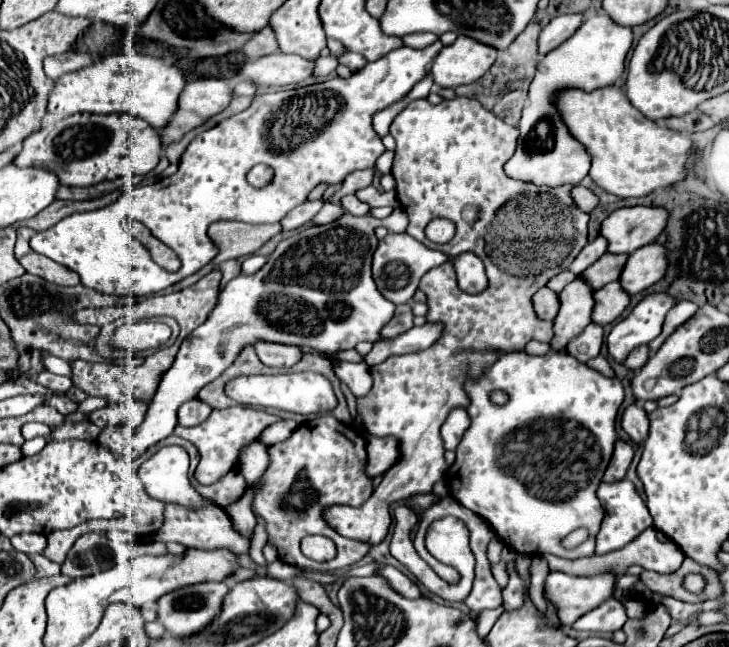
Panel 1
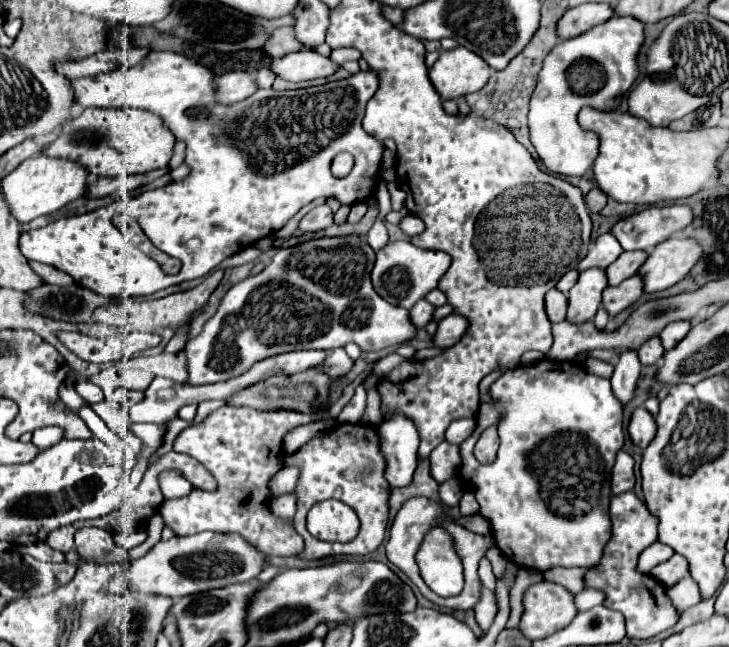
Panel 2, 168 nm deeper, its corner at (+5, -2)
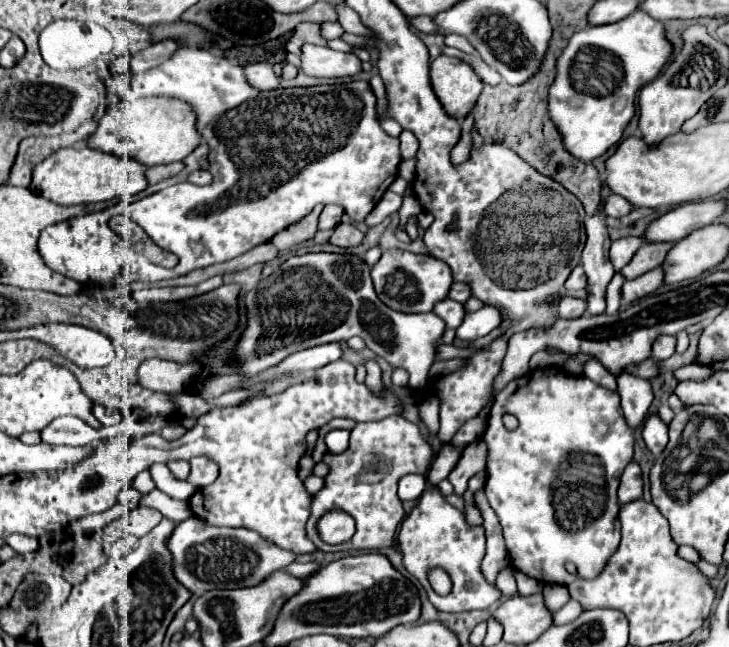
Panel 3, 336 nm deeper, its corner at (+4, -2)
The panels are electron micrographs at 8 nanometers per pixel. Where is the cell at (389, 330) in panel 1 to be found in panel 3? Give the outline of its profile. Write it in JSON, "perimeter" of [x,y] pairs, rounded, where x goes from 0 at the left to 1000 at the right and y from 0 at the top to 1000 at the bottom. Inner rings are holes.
{"perimeter":[[[616,461],[608,464],[608,467],[602,467],[602,470],[597,470],[594,482],[597,482],[602,491],[610,495],[610,501],[613,501],[616,510],[627,510],[627,507],[632,504],[638,485],[641,485],[641,482],[638,482],[638,473],[635,473],[632,467],[624,467],[624,464],[616,464]]]}

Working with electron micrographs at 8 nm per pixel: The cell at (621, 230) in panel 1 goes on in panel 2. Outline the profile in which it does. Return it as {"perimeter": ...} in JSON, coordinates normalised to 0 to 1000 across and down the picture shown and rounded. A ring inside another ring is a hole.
{"perimeter":[[[925,315],[911,321],[886,321],[856,334],[840,349],[842,368],[856,386],[894,386],[908,371],[925,365],[947,346],[947,321]]]}

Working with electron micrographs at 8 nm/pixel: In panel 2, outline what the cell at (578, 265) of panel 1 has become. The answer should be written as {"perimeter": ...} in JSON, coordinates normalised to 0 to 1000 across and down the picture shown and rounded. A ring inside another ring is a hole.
{"perimeter":[[[826,362],[818,368],[807,396],[793,408],[793,420],[801,420],[807,414],[831,414],[842,399],[850,396],[850,389],[853,380],[848,377],[848,371],[842,371],[840,362]]]}

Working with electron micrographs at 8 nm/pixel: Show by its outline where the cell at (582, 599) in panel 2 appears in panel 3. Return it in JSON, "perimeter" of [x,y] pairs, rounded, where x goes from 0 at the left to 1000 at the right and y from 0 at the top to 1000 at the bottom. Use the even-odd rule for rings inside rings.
{"perimeter":[[[781,927],[770,943],[764,943],[764,946],[759,949],[759,964],[767,968],[767,964],[775,964],[775,961],[783,961],[783,958],[791,955],[797,946],[800,946],[797,934],[794,934],[791,927]]]}

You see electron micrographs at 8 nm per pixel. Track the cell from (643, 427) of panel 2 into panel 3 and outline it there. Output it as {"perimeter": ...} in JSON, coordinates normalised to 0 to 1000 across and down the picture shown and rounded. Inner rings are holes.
{"perimeter":[[[890,643],[885,649],[885,658],[882,658],[882,680],[888,686],[888,692],[904,705],[915,683],[918,683],[918,674],[915,674],[915,655],[904,646],[904,643]]]}

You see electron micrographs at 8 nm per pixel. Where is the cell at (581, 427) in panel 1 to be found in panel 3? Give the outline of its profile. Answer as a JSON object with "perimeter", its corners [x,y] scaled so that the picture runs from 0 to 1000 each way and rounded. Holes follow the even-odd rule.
{"perimeter":[[[770,569],[728,572],[682,609],[663,680],[671,689],[665,760],[690,813],[701,875],[745,903],[781,906],[791,893],[819,893],[849,847],[846,754],[857,720],[868,711],[868,668],[860,662],[849,631],[849,609],[816,594],[805,581],[775,581]],[[690,640],[704,640],[712,649],[712,662],[698,668],[690,658]],[[819,658],[833,658],[833,668],[819,671]],[[778,866],[791,875],[791,887],[778,887]]]}

